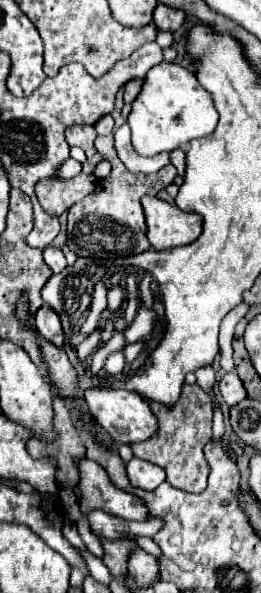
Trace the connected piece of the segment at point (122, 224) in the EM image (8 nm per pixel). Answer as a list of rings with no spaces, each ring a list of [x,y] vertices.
[[[112,135],[96,137],[94,145],[98,153],[112,163],[112,173],[110,177],[98,181],[94,193],[72,205],[72,209],[68,211],[68,245],[78,257],[92,257],[92,259],[112,259],[144,253],[150,249],[150,241],[146,237],[146,221],[140,197],[156,195],[160,189],[168,187],[176,177],[176,167],[166,165],[164,169],[152,175],[130,173],[116,155]]]

